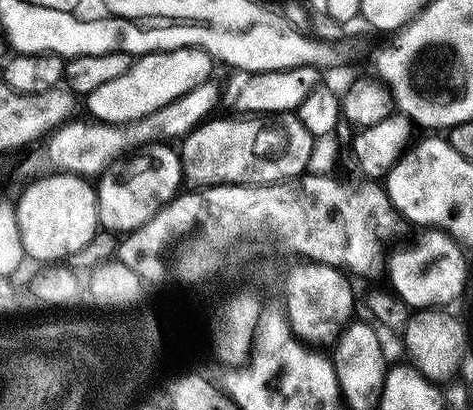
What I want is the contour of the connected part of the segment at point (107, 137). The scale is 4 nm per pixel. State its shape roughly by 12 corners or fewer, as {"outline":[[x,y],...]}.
{"outline":[[197,85],[136,123],[68,121],[46,140],[52,168],[98,177],[148,145],[187,135],[219,87]]}

